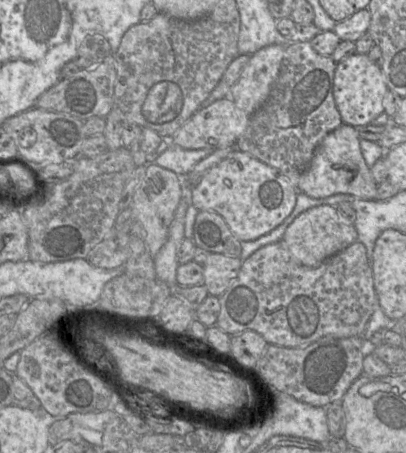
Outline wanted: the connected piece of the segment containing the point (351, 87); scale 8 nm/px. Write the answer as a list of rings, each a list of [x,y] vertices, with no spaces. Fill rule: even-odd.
[[[355,53],[337,63],[334,73],[333,96],[344,124],[355,128],[371,125],[371,122],[384,112],[383,98],[388,90],[381,67],[371,61],[367,54]]]

